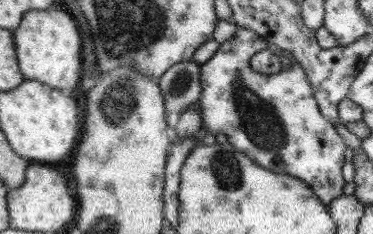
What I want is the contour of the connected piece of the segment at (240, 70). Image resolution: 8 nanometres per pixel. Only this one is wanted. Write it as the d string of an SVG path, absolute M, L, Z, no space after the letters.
M236 23L234 26L236 35L220 43L214 56L201 66L202 94L197 106L202 115L203 126L210 134L225 134L227 141L236 147L236 150L240 150L260 167L303 180L320 202L329 205L334 198L342 195L342 189L347 183L342 176L344 152L347 148L345 140L337 133L335 126L322 116L302 66L296 64L294 68L282 69L278 73L260 74L250 67L251 60L260 50L272 49L270 44L256 32L238 27Z

